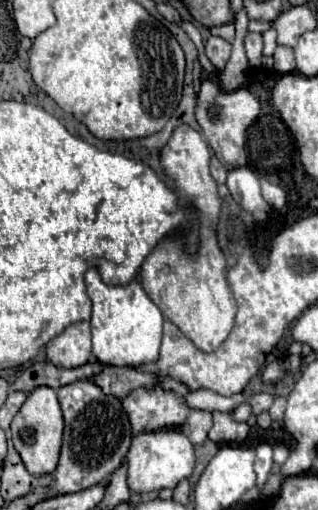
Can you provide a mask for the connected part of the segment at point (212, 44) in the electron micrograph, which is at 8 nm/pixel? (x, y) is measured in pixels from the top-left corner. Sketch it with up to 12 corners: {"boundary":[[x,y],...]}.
{"boundary":[[211,35],[205,53],[217,69],[231,55],[231,43]]}

